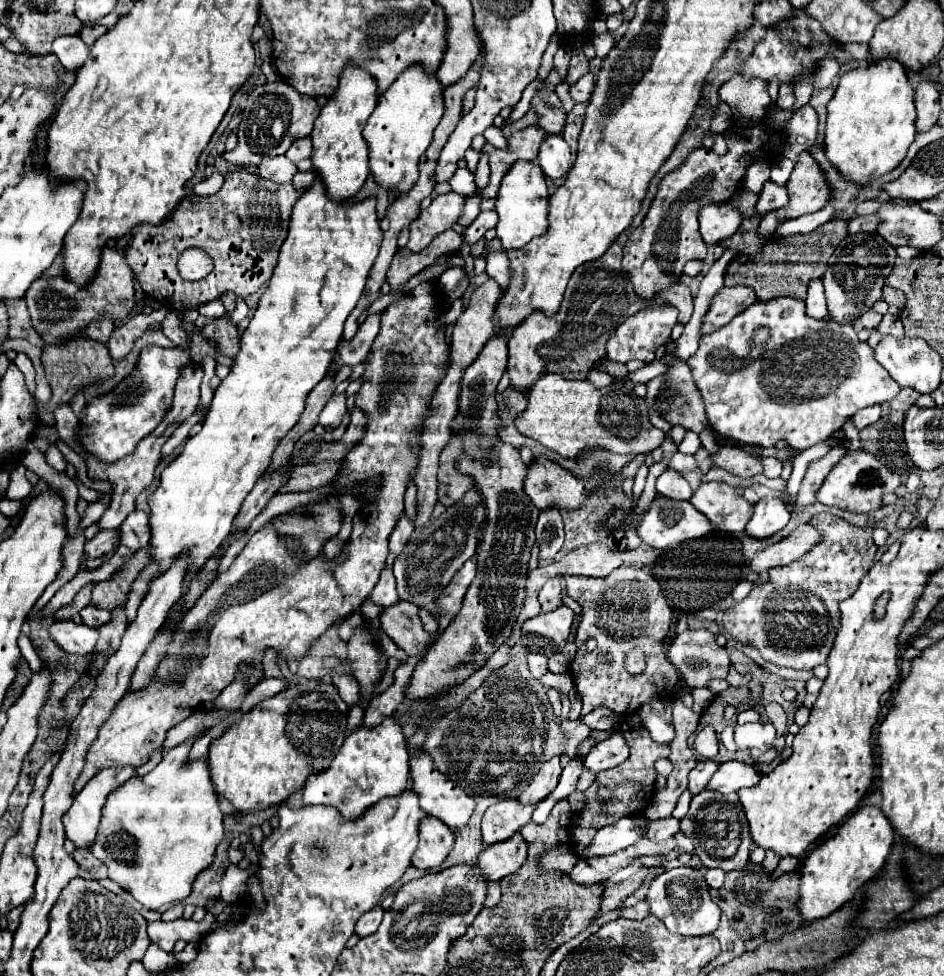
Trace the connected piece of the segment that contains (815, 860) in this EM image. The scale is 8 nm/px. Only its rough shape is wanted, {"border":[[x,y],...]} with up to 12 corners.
{"border":[[858,808],[800,870],[804,922],[882,870],[894,826]]}

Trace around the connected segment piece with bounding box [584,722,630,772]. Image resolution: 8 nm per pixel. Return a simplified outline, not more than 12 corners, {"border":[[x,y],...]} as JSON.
{"border":[[622,722],[584,758],[592,772],[614,768],[630,754]]}

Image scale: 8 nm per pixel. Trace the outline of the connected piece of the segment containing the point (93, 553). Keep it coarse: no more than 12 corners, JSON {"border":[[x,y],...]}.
{"border":[[100,530],[86,542],[88,558],[120,546],[120,530]]}

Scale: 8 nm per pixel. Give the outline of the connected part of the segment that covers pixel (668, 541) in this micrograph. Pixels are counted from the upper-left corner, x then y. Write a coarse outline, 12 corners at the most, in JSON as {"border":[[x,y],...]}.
{"border":[[656,498],[638,534],[652,548],[708,536],[690,502]]}

